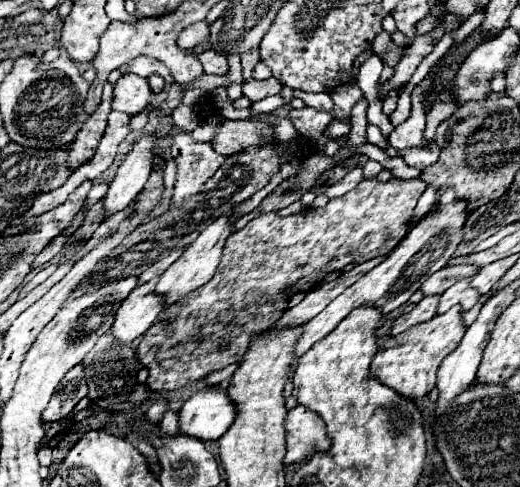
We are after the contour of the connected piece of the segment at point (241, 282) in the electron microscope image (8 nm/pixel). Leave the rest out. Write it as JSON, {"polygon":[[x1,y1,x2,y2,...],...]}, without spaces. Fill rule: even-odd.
{"polygon":[[371,178,363,180,345,196,331,198,323,208,307,208,305,212,287,218,281,218,273,212,261,214,243,230,231,234,223,248,223,258,215,276,203,288,191,292,187,300,181,300,167,310,167,314,173,316,173,324,169,324,167,330,163,330,163,324,155,322,139,342,137,354,139,362,149,370,149,390,177,390,189,382,203,380,213,370,221,370,239,362,251,338,271,328,287,310,287,294,283,294,287,286,293,286,293,292,307,292,333,270,343,270,347,264,361,264,371,258,389,254,409,232,413,210,425,188,427,184,423,180,391,178,387,182,379,182,377,178]]}

